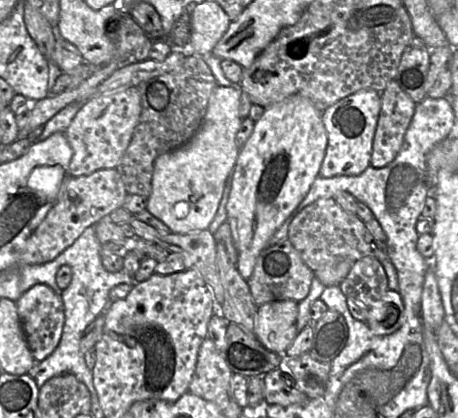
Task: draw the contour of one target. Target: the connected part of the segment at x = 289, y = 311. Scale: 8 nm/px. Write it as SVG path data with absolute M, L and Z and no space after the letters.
M277 300L258 306L254 334L272 352L285 353L298 334L298 302Z

